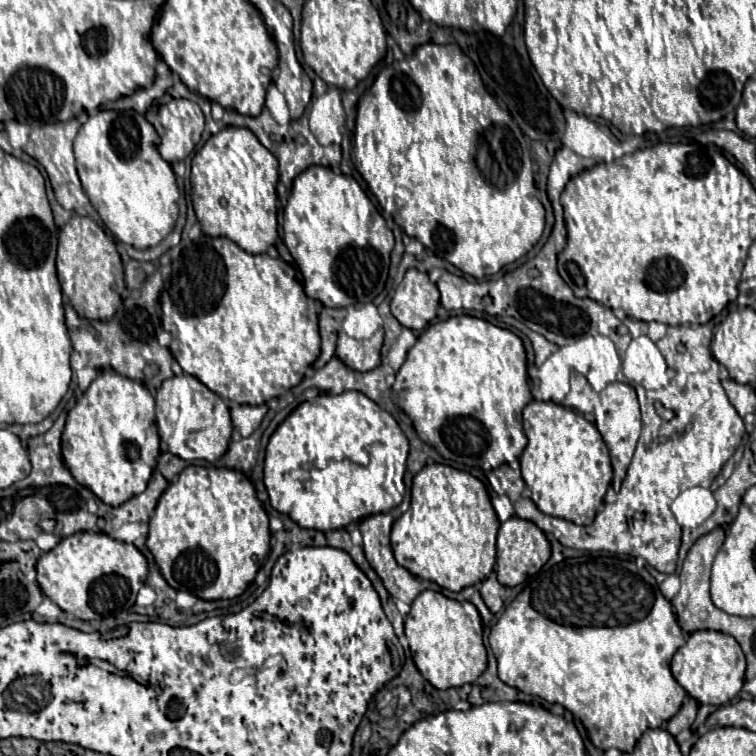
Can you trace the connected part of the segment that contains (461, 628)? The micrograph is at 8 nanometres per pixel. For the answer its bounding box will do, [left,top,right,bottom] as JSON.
[404,590,486,690]

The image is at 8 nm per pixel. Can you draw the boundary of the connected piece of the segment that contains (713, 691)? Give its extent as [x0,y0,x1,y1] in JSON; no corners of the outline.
[672,630,746,704]

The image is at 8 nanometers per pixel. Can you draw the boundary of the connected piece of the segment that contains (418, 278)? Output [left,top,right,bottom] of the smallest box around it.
[390,268,440,330]

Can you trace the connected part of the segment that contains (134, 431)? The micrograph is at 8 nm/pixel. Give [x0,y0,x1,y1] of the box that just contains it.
[62,372,161,506]

